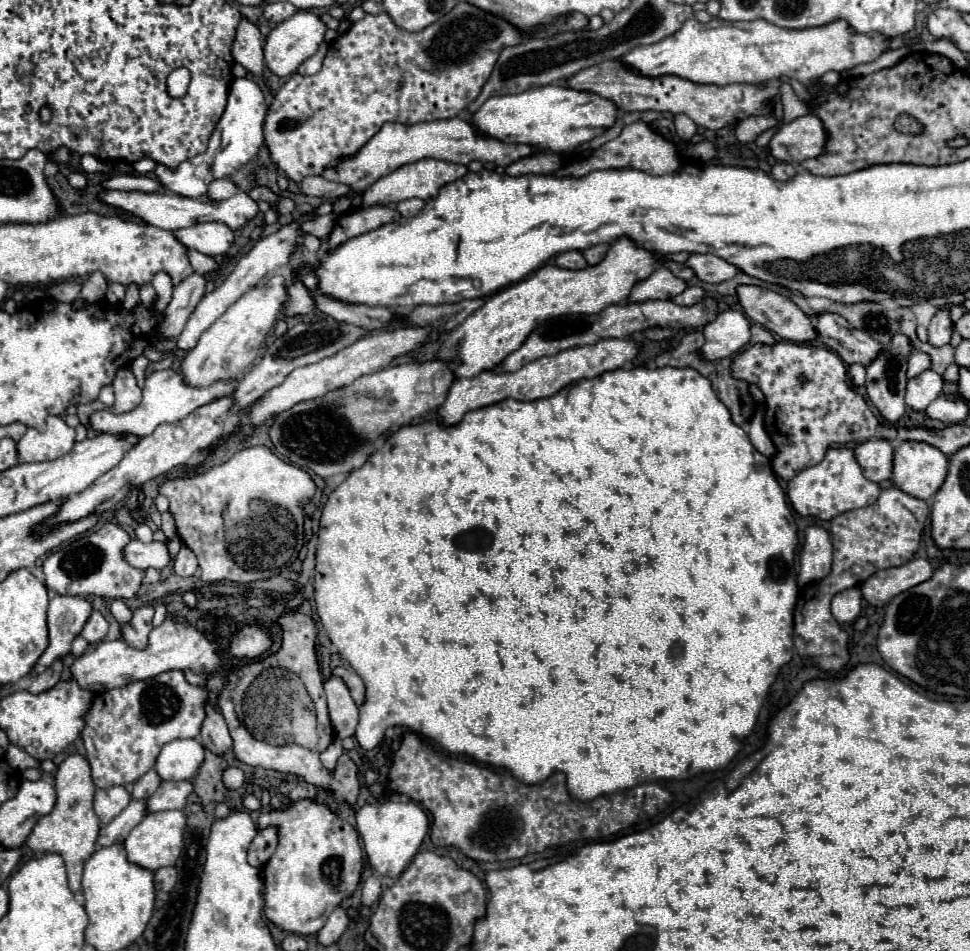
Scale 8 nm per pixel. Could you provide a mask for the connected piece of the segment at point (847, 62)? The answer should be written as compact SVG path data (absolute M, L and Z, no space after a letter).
M690 18L674 36L646 48L634 48L634 52L626 52L620 60L642 76L672 74L696 84L760 84L786 76L810 86L828 70L844 72L858 64L874 62L886 48L886 36L856 34L844 20L820 28L784 30L766 20L724 22L712 18L708 24L700 24L696 18Z

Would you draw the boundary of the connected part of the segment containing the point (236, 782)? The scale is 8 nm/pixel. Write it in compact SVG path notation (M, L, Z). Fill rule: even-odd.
M228 768L224 772L224 786L230 790L238 790L244 784L244 772L240 768Z

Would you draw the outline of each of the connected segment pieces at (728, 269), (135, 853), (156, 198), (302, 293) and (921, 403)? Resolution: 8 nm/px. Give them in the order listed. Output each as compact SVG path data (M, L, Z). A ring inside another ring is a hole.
M690 254L686 266L690 266L702 282L724 282L734 278L734 274L738 272L736 266L714 254Z
M164 810L164 812L146 814L146 818L124 840L128 860L152 872L164 866L174 866L182 852L184 830L186 830L186 814L182 810Z
M106 190L100 194L100 198L104 202L108 202L110 206L122 208L122 210L142 218L146 224L152 224L152 226L158 226L164 230L180 230L180 228L188 228L188 226L194 226L200 222L222 222L230 230L242 230L258 214L258 204L242 190L238 190L234 196L220 200L220 202L216 202L216 200L210 200L210 202L192 200L192 198L178 196L174 192L144 194L144 192L120 192L120 190Z
M292 284L290 288L290 302L284 306L286 316L298 316L298 314L310 314L314 312L314 294L306 290L302 284Z
M924 370L906 384L906 404L912 410L924 410L934 398L940 396L944 380L934 370Z

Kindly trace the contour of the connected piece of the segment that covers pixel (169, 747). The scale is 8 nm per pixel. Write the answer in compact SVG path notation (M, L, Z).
M194 738L168 742L156 760L162 780L192 780L204 762L204 746Z

